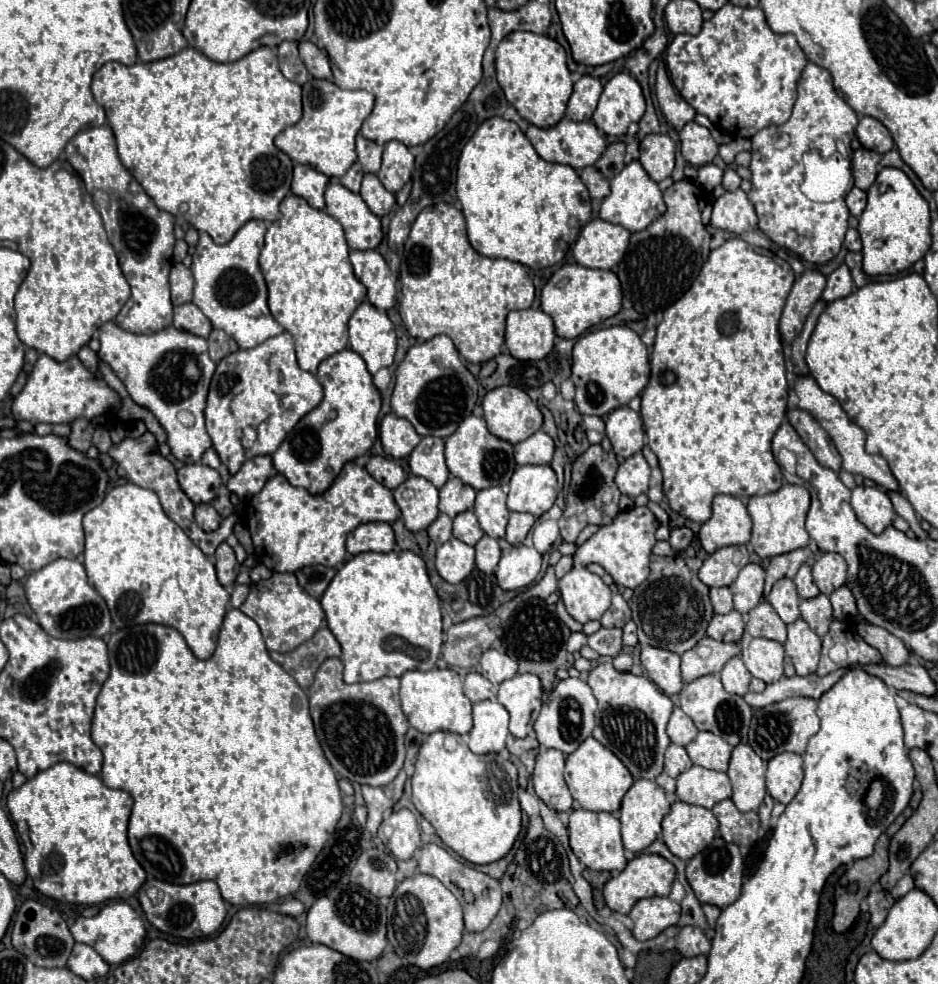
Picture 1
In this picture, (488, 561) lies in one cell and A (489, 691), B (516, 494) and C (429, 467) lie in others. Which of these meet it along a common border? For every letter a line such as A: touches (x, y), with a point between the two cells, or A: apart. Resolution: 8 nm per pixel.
A: apart
B: apart
C: apart

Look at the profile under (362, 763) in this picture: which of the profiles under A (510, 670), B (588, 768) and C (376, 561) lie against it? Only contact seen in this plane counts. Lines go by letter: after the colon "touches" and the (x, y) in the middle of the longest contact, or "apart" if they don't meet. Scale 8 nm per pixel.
A: apart
B: apart
C: touches (356, 681)

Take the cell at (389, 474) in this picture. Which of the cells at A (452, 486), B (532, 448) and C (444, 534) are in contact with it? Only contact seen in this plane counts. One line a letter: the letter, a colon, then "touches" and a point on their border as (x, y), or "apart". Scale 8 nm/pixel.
A: apart
B: apart
C: apart

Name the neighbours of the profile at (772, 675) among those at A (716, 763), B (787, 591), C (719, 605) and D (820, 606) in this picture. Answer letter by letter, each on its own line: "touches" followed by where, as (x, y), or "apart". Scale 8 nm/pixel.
A: apart
B: apart
C: apart
D: apart

